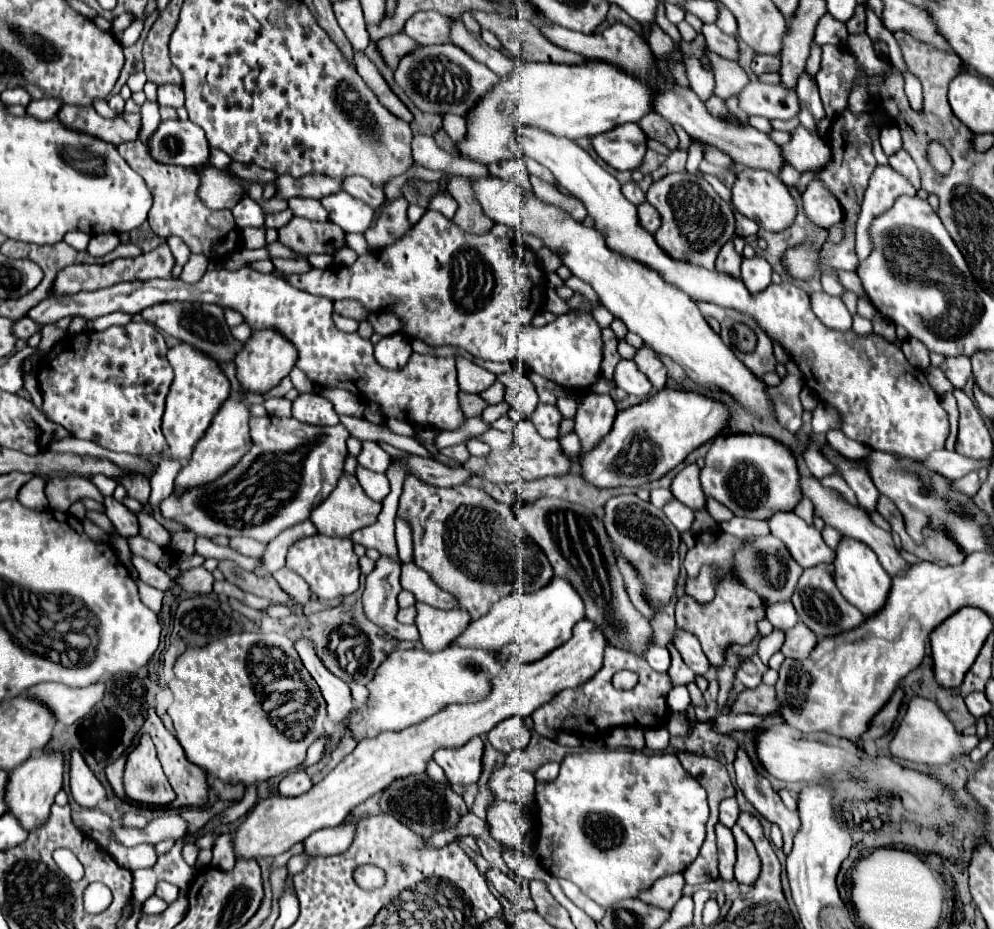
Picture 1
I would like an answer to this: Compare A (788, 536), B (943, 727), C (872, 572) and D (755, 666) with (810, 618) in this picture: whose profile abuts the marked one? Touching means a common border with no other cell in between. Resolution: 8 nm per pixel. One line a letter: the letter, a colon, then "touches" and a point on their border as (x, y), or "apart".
A: touches (819, 563)
B: apart
C: touches (843, 595)
D: apart

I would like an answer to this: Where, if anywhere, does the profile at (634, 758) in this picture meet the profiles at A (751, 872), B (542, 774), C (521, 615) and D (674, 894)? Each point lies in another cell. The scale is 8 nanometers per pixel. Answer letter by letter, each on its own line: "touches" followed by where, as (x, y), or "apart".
A: apart
B: touches (552, 779)
C: apart
D: touches (658, 879)

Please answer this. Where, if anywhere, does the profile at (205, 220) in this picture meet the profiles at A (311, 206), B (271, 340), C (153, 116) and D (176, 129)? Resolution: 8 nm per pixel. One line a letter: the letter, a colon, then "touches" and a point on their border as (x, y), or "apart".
A: apart
B: apart
C: touches (143, 142)
D: touches (168, 164)

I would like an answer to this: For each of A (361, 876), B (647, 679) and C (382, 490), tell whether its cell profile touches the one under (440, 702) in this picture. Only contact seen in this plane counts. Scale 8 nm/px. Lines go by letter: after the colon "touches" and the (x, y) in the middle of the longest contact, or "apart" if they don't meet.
A: apart
B: apart
C: apart

